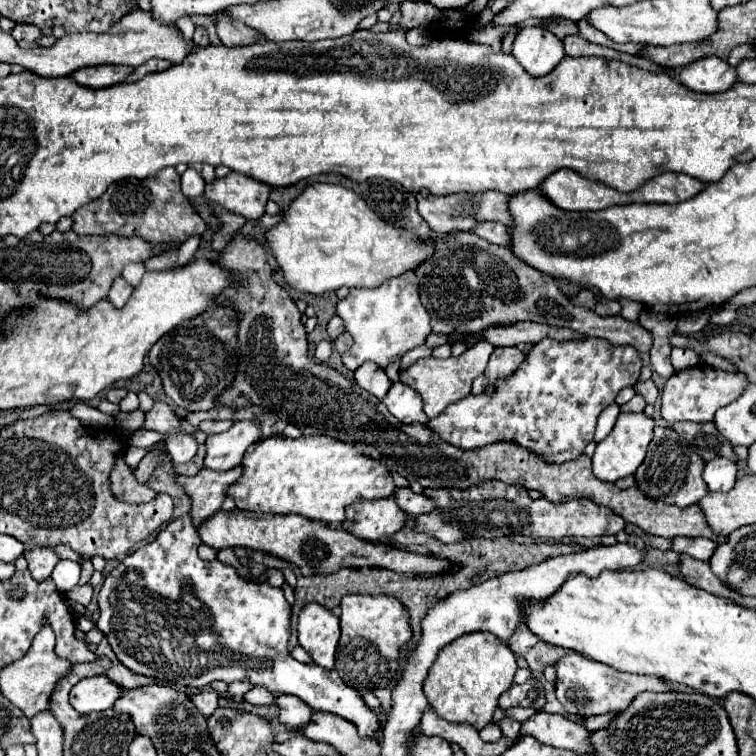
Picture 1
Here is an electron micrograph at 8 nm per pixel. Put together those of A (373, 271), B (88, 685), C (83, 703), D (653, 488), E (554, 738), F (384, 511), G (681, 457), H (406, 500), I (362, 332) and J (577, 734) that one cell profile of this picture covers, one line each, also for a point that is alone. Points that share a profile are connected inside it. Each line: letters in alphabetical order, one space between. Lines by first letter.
A
B C
D G
E J
F
H
I

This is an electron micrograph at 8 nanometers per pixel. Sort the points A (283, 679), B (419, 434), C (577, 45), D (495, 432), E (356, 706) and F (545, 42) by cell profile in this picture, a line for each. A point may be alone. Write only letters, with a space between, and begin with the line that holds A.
A E
B
C
D
F

